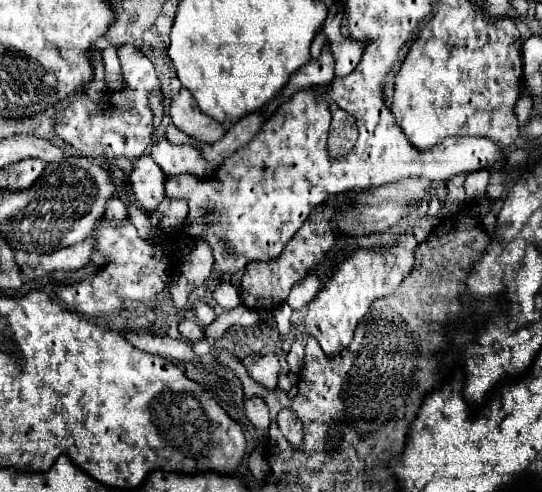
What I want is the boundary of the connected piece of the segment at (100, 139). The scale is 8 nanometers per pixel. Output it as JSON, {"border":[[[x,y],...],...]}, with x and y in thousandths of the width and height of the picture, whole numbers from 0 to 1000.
{"border":[[[220,91],[216,112],[223,124],[223,140],[227,140],[223,185],[205,185],[175,209],[161,193],[149,193],[98,238],[101,242],[98,262],[105,278],[113,278],[124,295],[142,303],[153,319],[253,323],[264,315],[264,307],[279,291],[282,230],[275,217],[275,193],[290,193],[293,201],[304,201],[297,189],[297,169],[290,161],[286,136],[249,91]]]}

